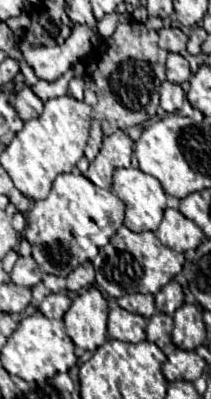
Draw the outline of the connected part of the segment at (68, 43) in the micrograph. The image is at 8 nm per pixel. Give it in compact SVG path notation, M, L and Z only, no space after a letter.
M77 24L71 30L71 36L65 40L65 44L33 48L25 42L23 32L17 32L17 44L19 44L27 64L35 70L37 78L51 82L51 80L57 80L59 76L63 76L79 58L83 58L91 52L91 48L93 48L91 34L93 34L93 30L89 26Z

